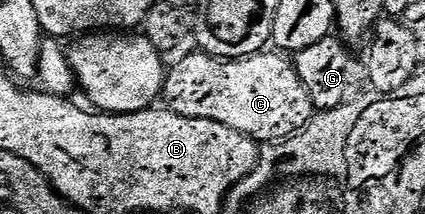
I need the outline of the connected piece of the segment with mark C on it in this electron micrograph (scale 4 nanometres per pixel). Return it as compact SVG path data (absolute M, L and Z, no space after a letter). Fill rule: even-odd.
M260 53L238 59L199 54L182 56L165 87L166 98L171 98L170 110L179 115L229 125L260 145L297 136L316 116L313 97L286 54Z

